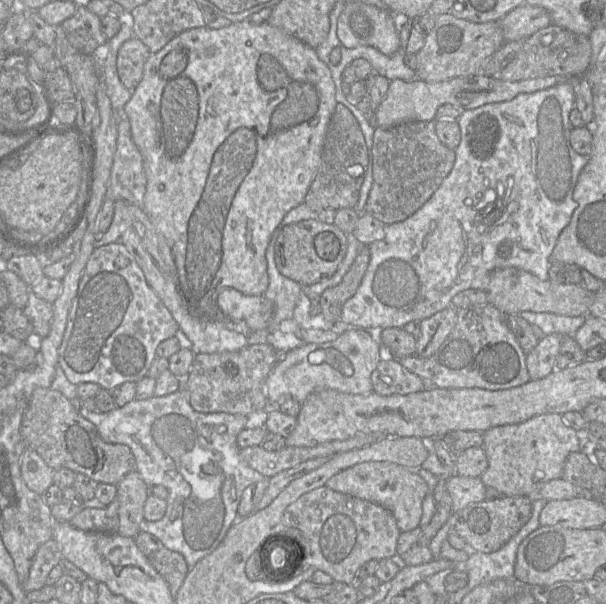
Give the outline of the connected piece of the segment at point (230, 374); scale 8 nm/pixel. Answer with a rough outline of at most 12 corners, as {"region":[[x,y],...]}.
{"region":[[195,354],[182,387],[201,413],[258,418],[280,354]]}

